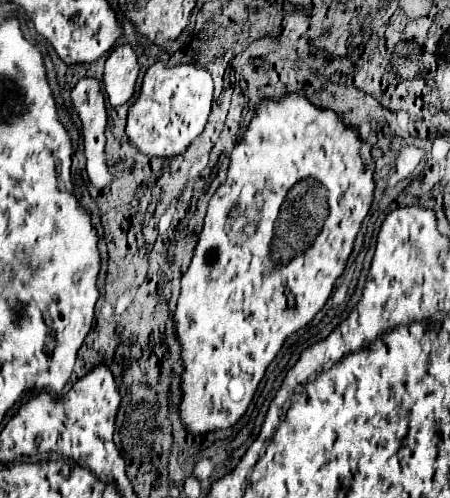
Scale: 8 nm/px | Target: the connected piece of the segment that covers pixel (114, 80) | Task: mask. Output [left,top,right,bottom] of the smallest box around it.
[103,49,137,109]

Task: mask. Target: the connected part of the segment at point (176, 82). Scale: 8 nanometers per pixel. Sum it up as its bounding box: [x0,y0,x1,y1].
[125,61,213,159]

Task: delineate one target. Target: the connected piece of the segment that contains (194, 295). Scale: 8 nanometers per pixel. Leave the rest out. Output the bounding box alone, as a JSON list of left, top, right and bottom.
[173,93,375,439]

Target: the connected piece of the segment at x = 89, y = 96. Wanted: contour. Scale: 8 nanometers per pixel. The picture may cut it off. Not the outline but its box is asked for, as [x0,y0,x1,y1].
[71,79,111,189]

